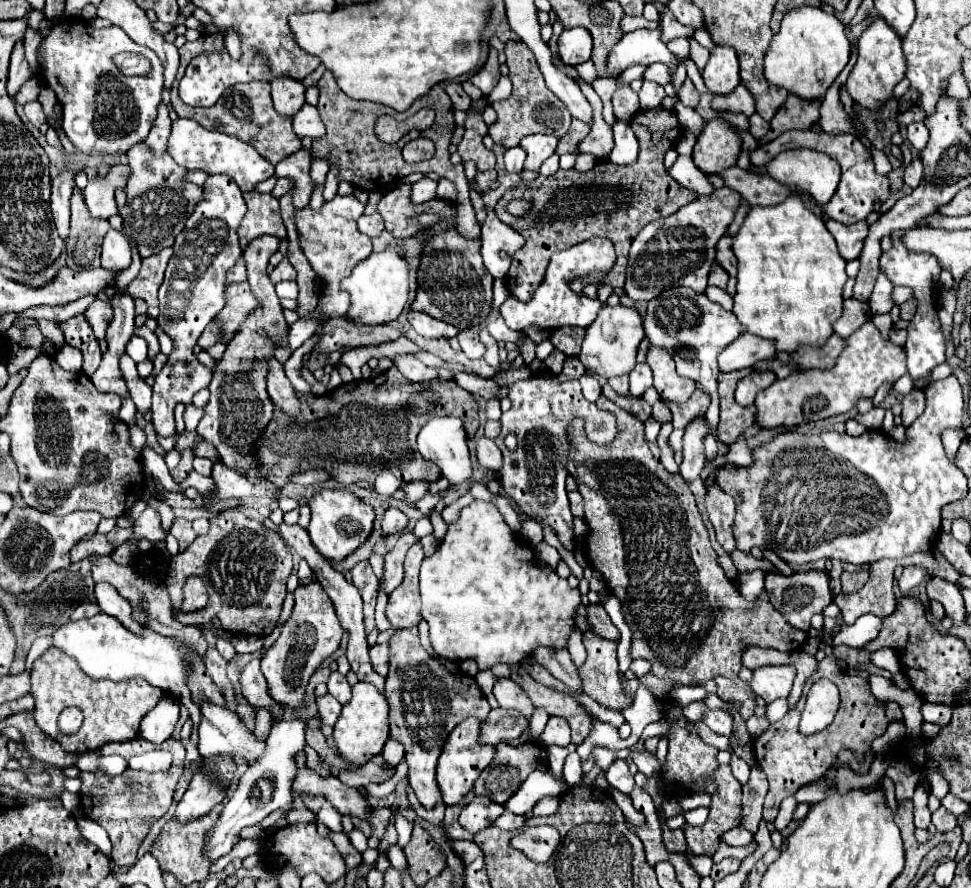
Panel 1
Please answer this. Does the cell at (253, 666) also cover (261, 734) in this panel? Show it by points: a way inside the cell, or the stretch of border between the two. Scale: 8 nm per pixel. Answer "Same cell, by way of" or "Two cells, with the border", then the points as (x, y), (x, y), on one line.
Two cells, with the border (256, 710), (263, 708), (268, 709), (274, 717)

